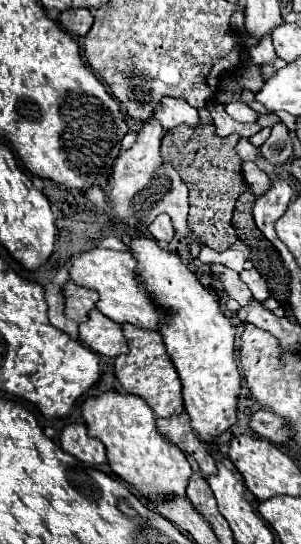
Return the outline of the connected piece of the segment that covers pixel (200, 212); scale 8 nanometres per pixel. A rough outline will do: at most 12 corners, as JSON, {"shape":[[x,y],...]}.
{"shape":[[201,126],[161,144],[189,188],[191,230],[213,250],[235,240],[243,190],[237,134],[219,138]]}

